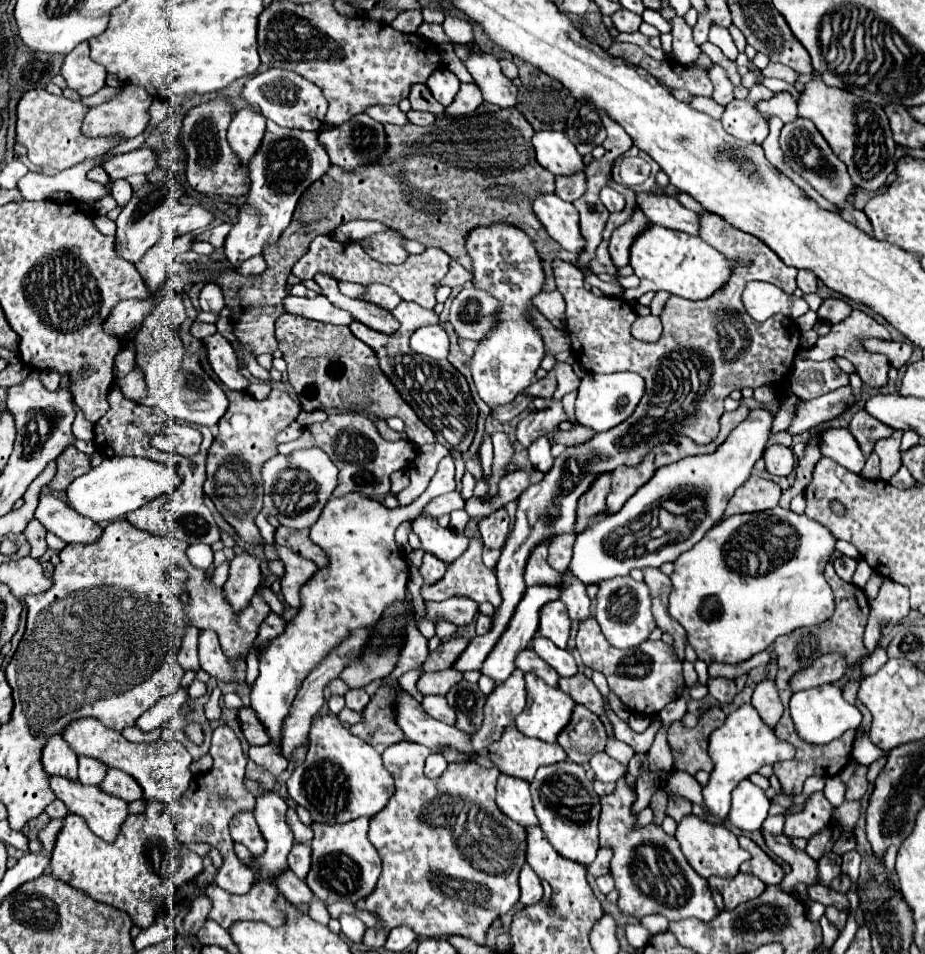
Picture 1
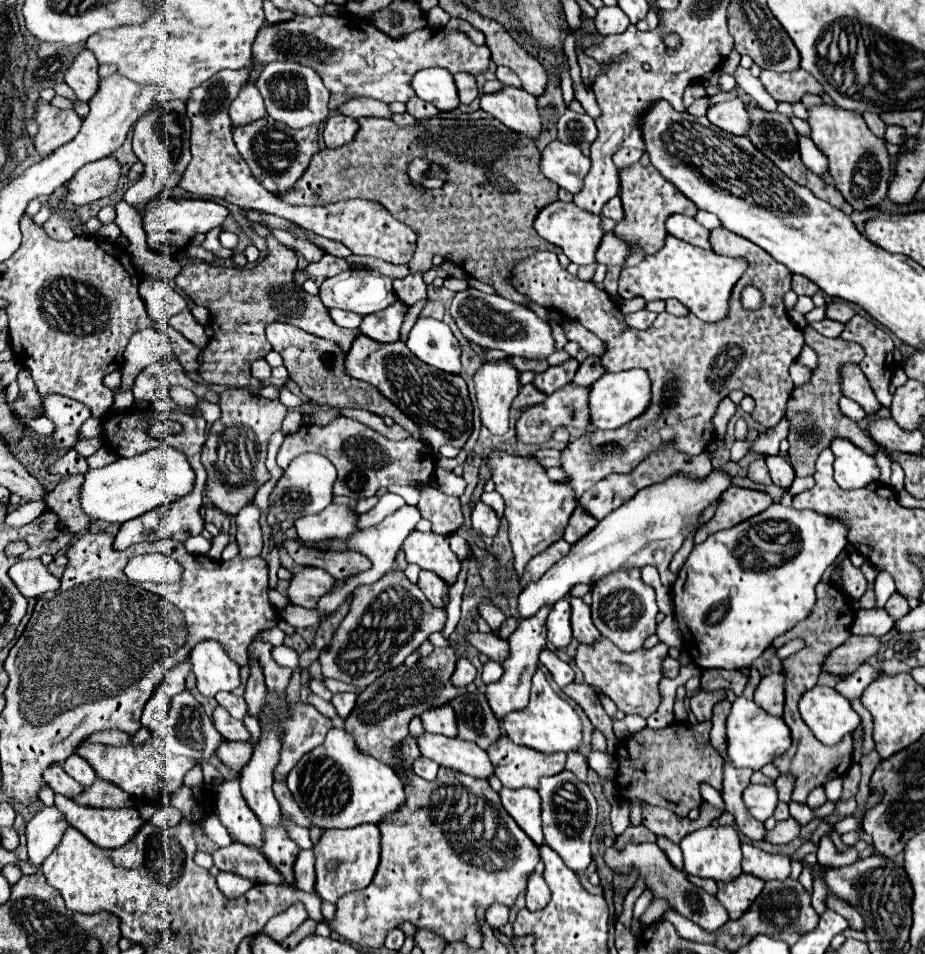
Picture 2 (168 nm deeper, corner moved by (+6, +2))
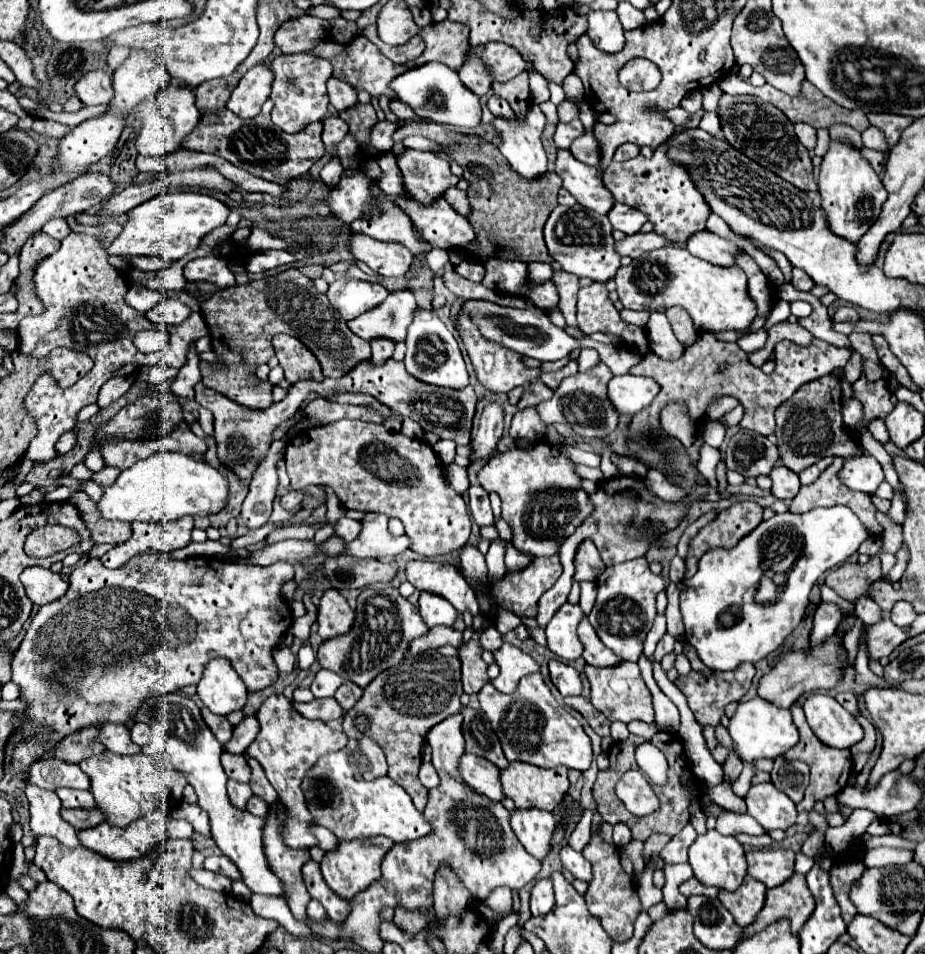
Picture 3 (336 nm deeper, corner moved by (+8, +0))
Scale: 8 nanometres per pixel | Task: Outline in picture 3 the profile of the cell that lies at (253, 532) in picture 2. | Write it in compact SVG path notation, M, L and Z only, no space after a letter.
M274 440L270 444L268 454L264 460L258 464L256 474L252 476L250 492L242 504L242 522L246 524L248 530L256 530L264 526L272 514L272 500L276 496L278 488L278 474L276 474L276 464L278 460L284 458L286 442Z

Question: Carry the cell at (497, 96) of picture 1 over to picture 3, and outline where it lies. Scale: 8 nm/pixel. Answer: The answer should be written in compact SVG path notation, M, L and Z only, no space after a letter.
M536 104L526 114L526 124L520 118L508 122L504 118L494 120L494 128L500 130L500 152L508 160L514 172L526 180L538 180L548 172L546 152L540 142L546 118Z

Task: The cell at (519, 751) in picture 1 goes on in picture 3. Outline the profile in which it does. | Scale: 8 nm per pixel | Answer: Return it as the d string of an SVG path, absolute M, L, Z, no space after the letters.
M514 762L502 770L502 786L506 796L514 800L516 808L540 808L552 812L562 804L564 794L570 788L568 768L558 766L544 770L524 762Z

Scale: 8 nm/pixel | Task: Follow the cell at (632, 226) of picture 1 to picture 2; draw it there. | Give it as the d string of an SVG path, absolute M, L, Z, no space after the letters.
M634 164L620 172L620 198L622 198L622 206L624 206L624 218L616 224L614 234L622 242L628 244L632 254L636 250L650 254L662 246L662 238L668 234L664 228L666 216L676 214L676 212L694 216L698 210L692 204L692 200L688 200L682 192L678 192L678 188L674 188L674 184L670 184L666 178L662 178L662 174L652 164L646 168L640 164Z

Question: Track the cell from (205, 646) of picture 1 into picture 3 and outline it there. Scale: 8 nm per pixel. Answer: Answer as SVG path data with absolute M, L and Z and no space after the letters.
M216 658L204 670L198 696L212 714L228 716L244 708L248 690L244 682L240 682L236 670L232 670L232 664L226 658Z

